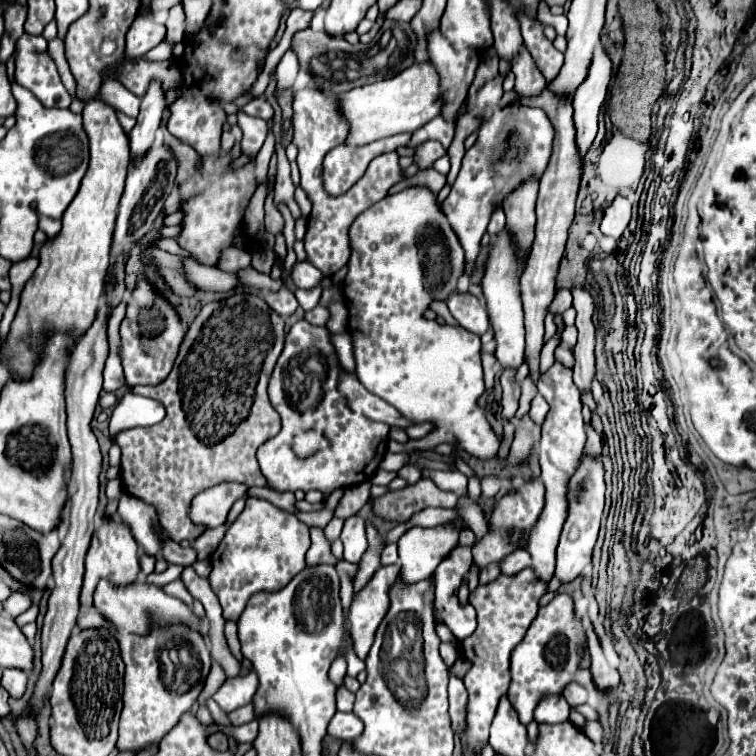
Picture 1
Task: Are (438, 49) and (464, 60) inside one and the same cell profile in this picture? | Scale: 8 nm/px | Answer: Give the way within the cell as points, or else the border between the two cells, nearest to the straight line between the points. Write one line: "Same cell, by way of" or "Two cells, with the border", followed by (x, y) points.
Same cell, by way of (462, 60)

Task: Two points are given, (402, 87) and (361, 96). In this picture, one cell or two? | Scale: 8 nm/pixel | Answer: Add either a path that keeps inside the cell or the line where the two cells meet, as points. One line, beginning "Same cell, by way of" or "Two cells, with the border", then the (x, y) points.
Same cell, by way of (381, 98)

